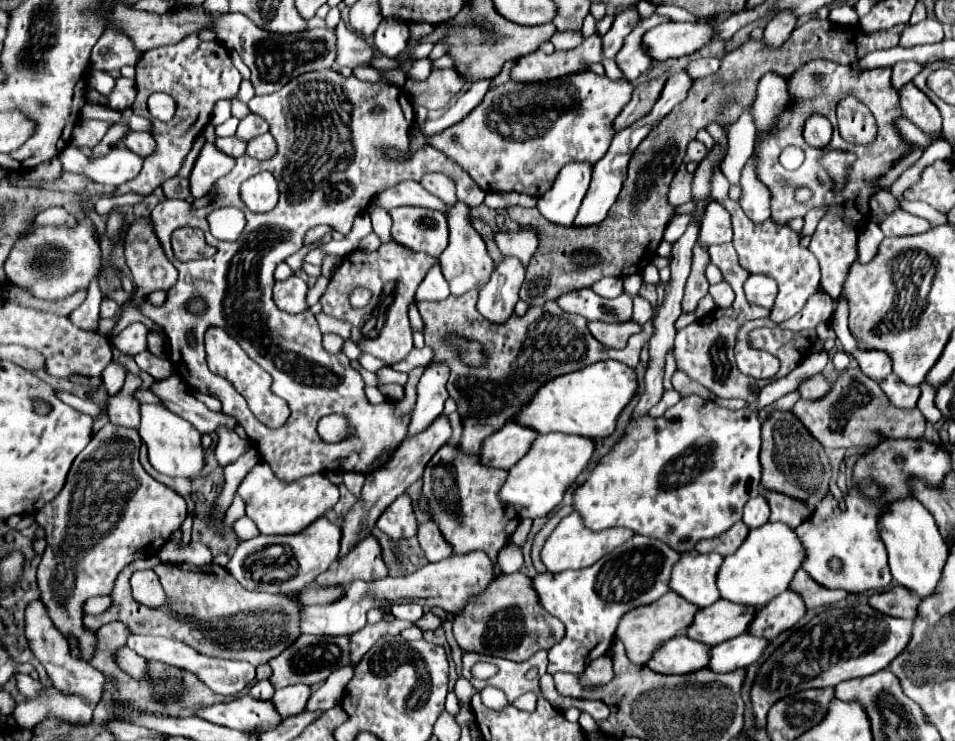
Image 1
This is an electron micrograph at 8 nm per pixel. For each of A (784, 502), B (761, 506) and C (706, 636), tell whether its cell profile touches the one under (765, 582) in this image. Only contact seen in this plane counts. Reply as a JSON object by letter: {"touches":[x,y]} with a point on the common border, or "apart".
{"A":{"touches":[782,522]},"B":{"touches":[759,526]},"C":{"touches":[738,603]}}

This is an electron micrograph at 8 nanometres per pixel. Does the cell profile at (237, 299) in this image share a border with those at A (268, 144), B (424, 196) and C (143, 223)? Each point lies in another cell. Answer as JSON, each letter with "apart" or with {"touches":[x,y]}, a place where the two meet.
{"A":{"touches":[275,145]},"B":{"touches":[390,186]},"C":{"touches":[165,253]}}

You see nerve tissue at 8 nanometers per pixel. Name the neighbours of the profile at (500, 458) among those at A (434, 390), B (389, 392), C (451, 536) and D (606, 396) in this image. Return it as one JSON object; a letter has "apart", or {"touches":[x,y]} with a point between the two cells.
{"A":"apart","B":"apart","C":{"touches":[490,466]},"D":{"touches":[525,426]}}

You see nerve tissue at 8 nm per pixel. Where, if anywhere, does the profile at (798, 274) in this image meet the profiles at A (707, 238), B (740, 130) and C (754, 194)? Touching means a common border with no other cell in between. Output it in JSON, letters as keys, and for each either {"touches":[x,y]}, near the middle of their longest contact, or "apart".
{"A":{"touches":[730,217]},"B":{"touches":[725,176]},"C":{"touches":[748,216]}}

